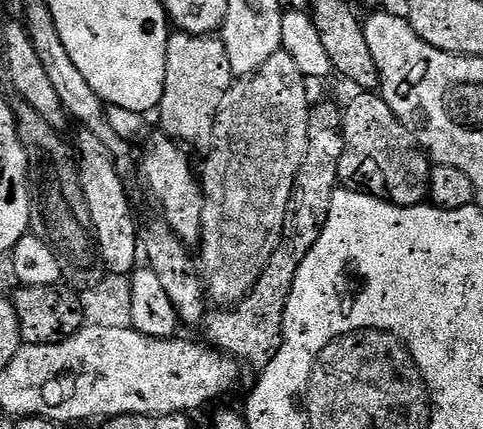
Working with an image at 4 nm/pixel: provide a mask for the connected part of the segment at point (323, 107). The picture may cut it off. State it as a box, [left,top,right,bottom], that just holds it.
[203,99,345,371]

